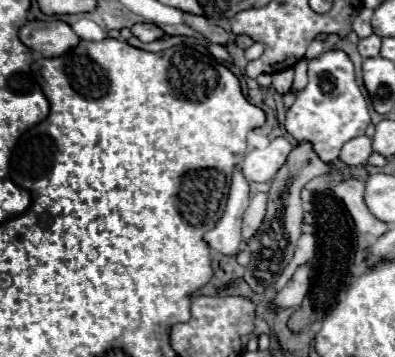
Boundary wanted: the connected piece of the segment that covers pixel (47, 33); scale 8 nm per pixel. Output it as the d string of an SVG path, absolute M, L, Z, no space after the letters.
M28 21L20 29L20 41L44 57L60 57L80 43L78 35L64 21Z

